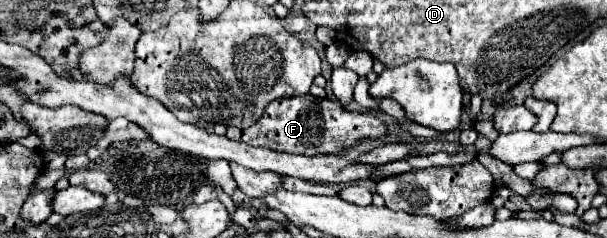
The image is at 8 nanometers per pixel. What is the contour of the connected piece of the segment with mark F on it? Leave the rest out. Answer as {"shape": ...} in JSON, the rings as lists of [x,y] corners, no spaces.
{"shape":[[[296,95],[296,97],[282,97],[274,99],[262,119],[258,119],[254,125],[240,129],[230,125],[226,131],[226,137],[244,141],[258,147],[268,147],[282,153],[294,153],[294,155],[340,155],[348,149],[352,149],[362,139],[386,139],[388,127],[384,121],[380,121],[372,113],[354,113],[348,109],[342,109],[340,103],[330,99],[320,99],[314,95]]]}

